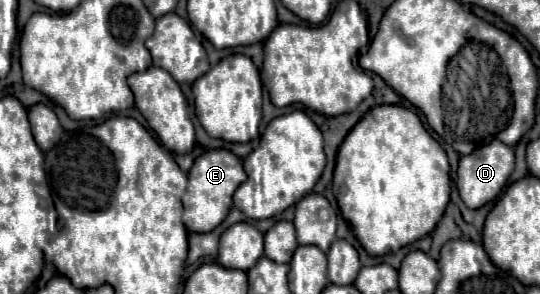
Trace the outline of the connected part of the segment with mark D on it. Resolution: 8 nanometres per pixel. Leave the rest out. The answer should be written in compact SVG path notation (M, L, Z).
M503 142L485 144L485 146L473 150L469 156L461 156L459 170L457 170L457 190L459 190L461 200L467 204L467 208L477 210L477 208L485 206L487 202L495 200L503 192L503 188L513 172L513 164L515 164L513 148L505 146Z

